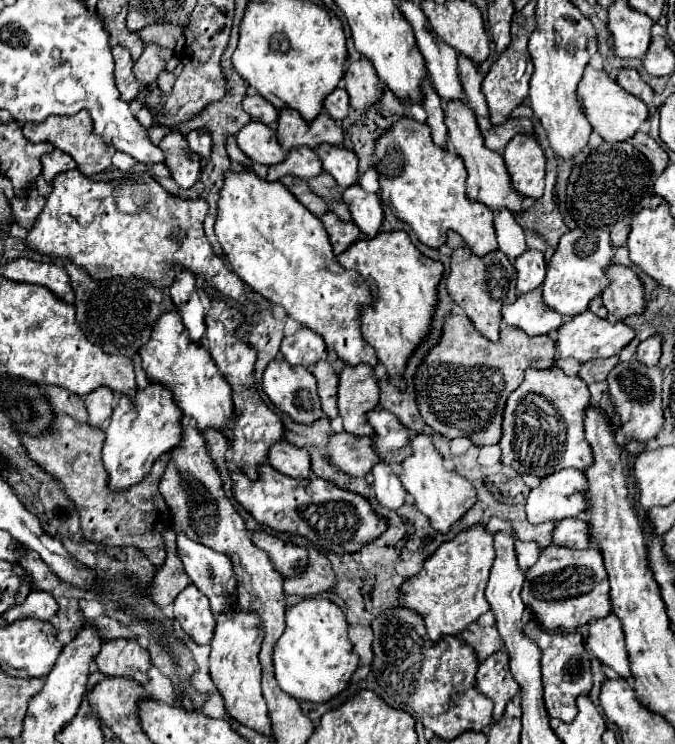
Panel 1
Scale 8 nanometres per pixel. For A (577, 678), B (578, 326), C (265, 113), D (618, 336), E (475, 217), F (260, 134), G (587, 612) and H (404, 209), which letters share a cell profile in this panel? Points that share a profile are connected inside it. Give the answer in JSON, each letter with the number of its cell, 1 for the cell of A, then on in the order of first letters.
{"A":1,"B":2,"C":3,"D":2,"E":4,"F":5,"G":6,"H":4}

